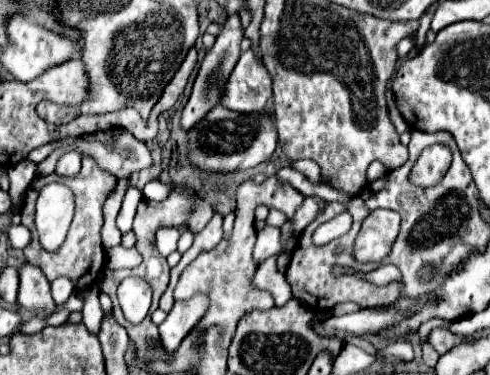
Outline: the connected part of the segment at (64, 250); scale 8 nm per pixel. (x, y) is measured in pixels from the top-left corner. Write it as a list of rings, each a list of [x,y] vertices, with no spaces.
[[[83,155],[81,171],[79,171],[75,177],[59,177],[59,175],[53,172],[47,175],[47,177],[38,177],[31,181],[27,193],[39,193],[39,189],[42,189],[45,185],[52,182],[59,182],[65,183],[67,187],[73,189],[75,201],[77,201],[75,217],[73,217],[71,229],[69,229],[69,233],[67,233],[67,239],[65,239],[63,245],[61,245],[57,251],[53,251],[53,253],[45,251],[45,249],[39,245],[39,239],[37,239],[37,235],[35,235],[35,223],[33,223],[35,203],[23,203],[23,207],[21,207],[21,223],[33,233],[33,241],[31,241],[31,245],[27,245],[27,247],[23,249],[23,253],[25,253],[25,257],[27,257],[27,261],[29,261],[31,265],[39,267],[39,269],[45,273],[47,281],[53,281],[53,279],[65,275],[65,277],[69,277],[69,279],[75,283],[77,291],[81,291],[81,289],[93,285],[93,283],[99,279],[101,269],[103,269],[103,265],[105,265],[105,251],[103,251],[101,235],[99,235],[101,225],[103,225],[103,201],[107,199],[107,193],[111,193],[111,189],[115,189],[115,181],[117,181],[117,177],[113,177],[113,175],[107,173],[107,171],[103,171],[103,169],[95,163],[95,159],[91,159],[91,157],[87,157],[87,155]]]

